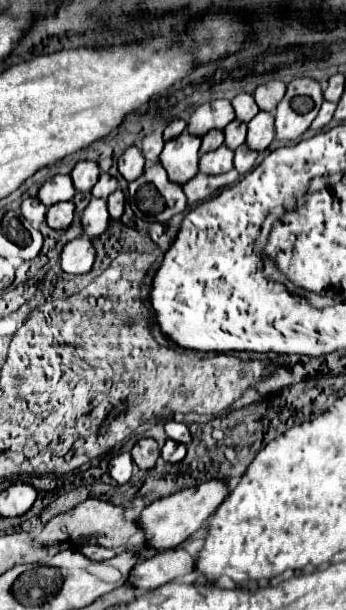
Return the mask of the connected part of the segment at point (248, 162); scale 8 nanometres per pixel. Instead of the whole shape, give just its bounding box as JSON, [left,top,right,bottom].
[235,143,259,175]

